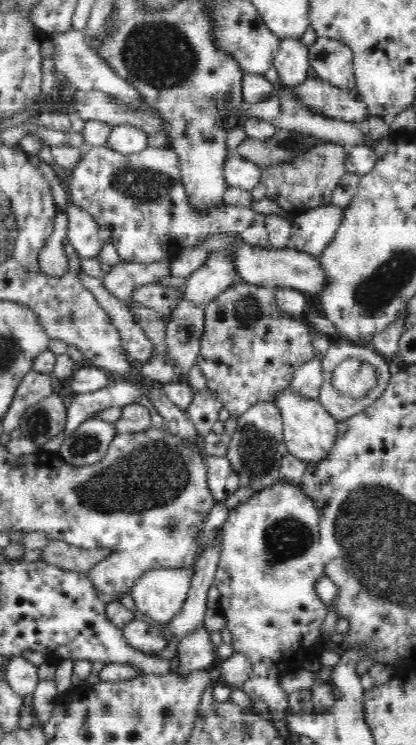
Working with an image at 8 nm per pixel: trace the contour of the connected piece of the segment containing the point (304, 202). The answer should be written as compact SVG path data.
M326 141L320 146L310 148L296 162L280 164L261 171L261 182L266 186L266 198L278 204L291 217L304 215L308 211L332 203L332 193L348 172L344 167L347 148L334 142Z

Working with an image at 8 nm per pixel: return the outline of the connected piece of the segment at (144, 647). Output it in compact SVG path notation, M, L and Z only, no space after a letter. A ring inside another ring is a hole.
M134 617L124 626L123 635L125 642L132 647L132 650L142 651L144 654L160 655L166 659L177 656L176 647L168 645L164 633L144 620Z

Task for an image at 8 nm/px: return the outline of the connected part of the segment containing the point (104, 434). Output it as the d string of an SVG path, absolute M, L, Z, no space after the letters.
M89 417L63 441L58 454L67 464L96 464L106 456L116 435L116 426L112 422Z

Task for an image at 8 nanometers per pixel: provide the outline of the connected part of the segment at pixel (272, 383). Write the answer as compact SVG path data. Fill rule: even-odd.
M240 280L228 290L206 304L204 332L197 365L207 382L208 390L231 415L242 415L258 402L276 402L276 398L287 390L296 370L308 364L314 356L312 334L306 323L294 316L285 315L275 302L275 290L256 287Z

